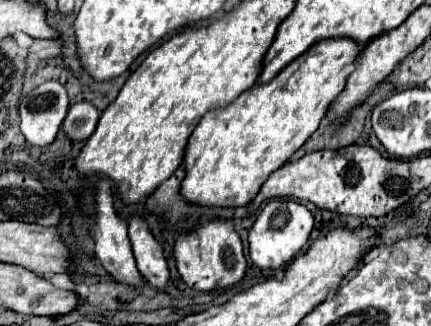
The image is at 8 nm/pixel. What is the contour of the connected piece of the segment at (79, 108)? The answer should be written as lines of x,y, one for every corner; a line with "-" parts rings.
77,102
69,108
69,114
63,122
63,130
75,140
87,140
95,132
97,120
99,110
91,102

